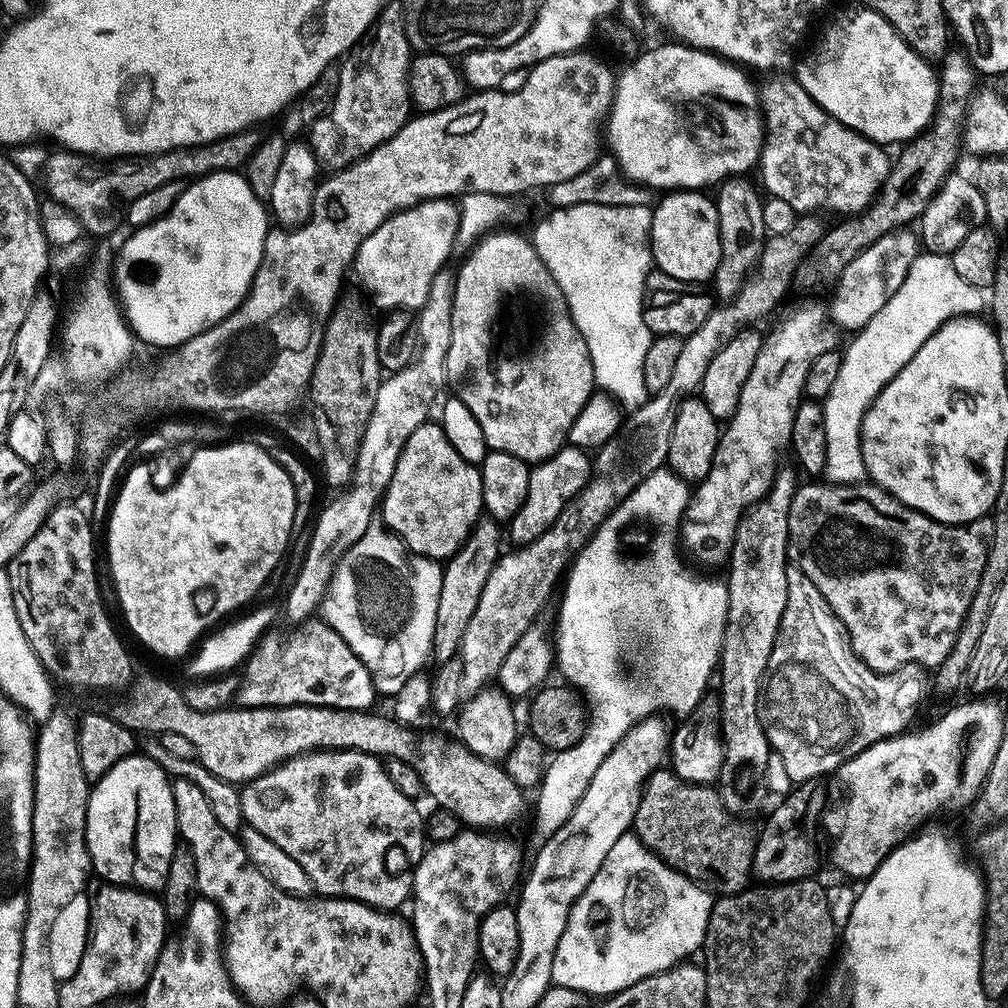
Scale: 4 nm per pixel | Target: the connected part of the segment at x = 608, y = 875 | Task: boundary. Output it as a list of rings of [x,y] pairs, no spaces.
[[[634,834],[618,838],[618,842],[614,842],[613,848],[610,850],[610,854],[606,854],[606,862],[602,862],[598,874],[594,874],[594,878],[586,886],[586,890],[572,903],[566,928],[562,930],[562,938],[558,938],[558,948],[554,954],[554,962],[552,963],[553,985],[557,988],[578,990],[590,998],[592,996],[596,996],[595,998],[607,998],[613,996],[615,992],[626,990],[626,986],[634,986],[634,982],[638,982],[642,978],[653,976],[659,972],[665,972],[667,968],[675,968],[677,964],[695,957],[692,955],[695,952],[697,955],[704,947],[706,930],[708,929],[714,903],[714,896],[711,896],[711,894],[713,895],[707,887],[701,886],[697,881],[689,880],[687,876],[683,876],[681,872],[676,871],[675,868],[671,868],[669,864],[664,863],[659,856],[655,856]]]

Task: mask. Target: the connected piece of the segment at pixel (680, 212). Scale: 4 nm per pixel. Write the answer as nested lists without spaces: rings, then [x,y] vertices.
[[[672,190],[660,205],[652,208],[651,220],[651,252],[653,265],[672,278],[692,283],[707,283],[711,281],[718,268],[721,257],[721,238],[718,234],[718,210],[715,199],[700,190]]]

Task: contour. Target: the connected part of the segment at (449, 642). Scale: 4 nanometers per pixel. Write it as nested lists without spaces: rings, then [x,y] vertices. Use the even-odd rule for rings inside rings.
[[[483,519],[473,528],[467,542],[445,563],[432,639],[432,653],[439,663],[454,660],[459,653],[460,640],[474,616],[474,610],[477,609],[482,588],[486,584],[490,570],[502,554],[499,528],[501,527],[494,520]]]

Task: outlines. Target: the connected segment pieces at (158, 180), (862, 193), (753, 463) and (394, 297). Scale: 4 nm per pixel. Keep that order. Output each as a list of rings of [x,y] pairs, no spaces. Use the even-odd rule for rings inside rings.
[[[256,130],[246,132],[235,132],[226,138],[218,138],[209,144],[199,144],[198,146],[186,146],[185,148],[175,148],[165,152],[156,152],[152,156],[129,156],[127,158],[93,158],[82,156],[78,152],[67,150],[52,150],[48,156],[48,161],[44,164],[44,188],[47,199],[54,202],[62,202],[74,218],[78,218],[81,229],[88,232],[93,238],[108,238],[112,231],[121,223],[125,223],[128,207],[136,198],[142,198],[144,194],[149,194],[150,190],[155,190],[158,186],[163,186],[175,180],[193,181],[202,176],[208,176],[212,172],[235,172],[243,169],[248,160],[254,154],[254,150],[260,145],[261,133]]]
[[[795,75],[773,76],[776,77],[768,84],[768,96],[760,96],[764,145],[758,173],[764,179],[763,191],[789,204],[796,214],[813,213],[822,204],[840,212],[836,214],[863,212],[888,177],[890,156],[884,153],[887,151],[822,110],[822,106],[802,90]]]
[[[812,304],[790,313],[784,324],[764,336],[754,370],[750,370],[750,378],[742,386],[738,410],[723,425],[710,474],[695,485],[688,498],[680,536],[683,551],[694,559],[720,565],[729,559],[738,522],[770,491],[781,463],[780,451],[790,445],[793,412],[804,396],[810,362],[837,347],[836,335],[838,329],[830,322],[829,313]]]
[[[451,199],[421,200],[420,203],[395,212],[374,234],[370,234],[356,252],[354,270],[376,295],[376,304],[383,310],[419,310],[430,294],[430,282],[445,267],[448,256],[453,255],[456,231],[459,228],[460,210]]]

